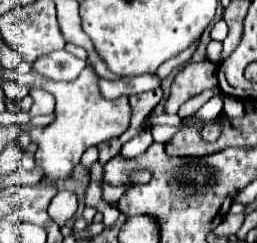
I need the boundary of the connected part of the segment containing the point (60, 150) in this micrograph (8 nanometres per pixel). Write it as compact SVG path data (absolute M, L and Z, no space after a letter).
M87 65L81 71L81 75L71 83L47 81L47 85L41 85L41 89L47 89L49 93L53 93L57 101L57 107L55 107L57 119L49 127L31 129L31 135L33 135L31 139L33 143L37 143L35 161L43 167L45 177L49 179L65 179L89 147L99 145L101 141L115 139L121 133L125 133L129 127L131 107L127 97L121 95L113 101L105 99L99 91L99 79L91 69L91 65Z

